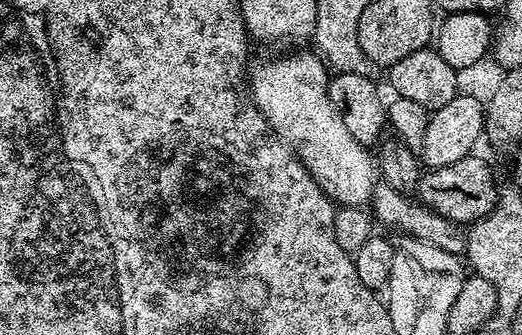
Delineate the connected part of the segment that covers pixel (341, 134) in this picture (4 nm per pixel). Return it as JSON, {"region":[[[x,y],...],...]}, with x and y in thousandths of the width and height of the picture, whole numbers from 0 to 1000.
{"region":[[[579,152],[573,164],[494,188],[481,212],[477,203],[477,281],[527,403],[559,442],[634,600],[659,618],[699,621],[716,576],[720,487],[711,454],[667,397],[659,349],[651,349],[632,299],[634,227],[625,224],[626,191],[602,164]]]}

